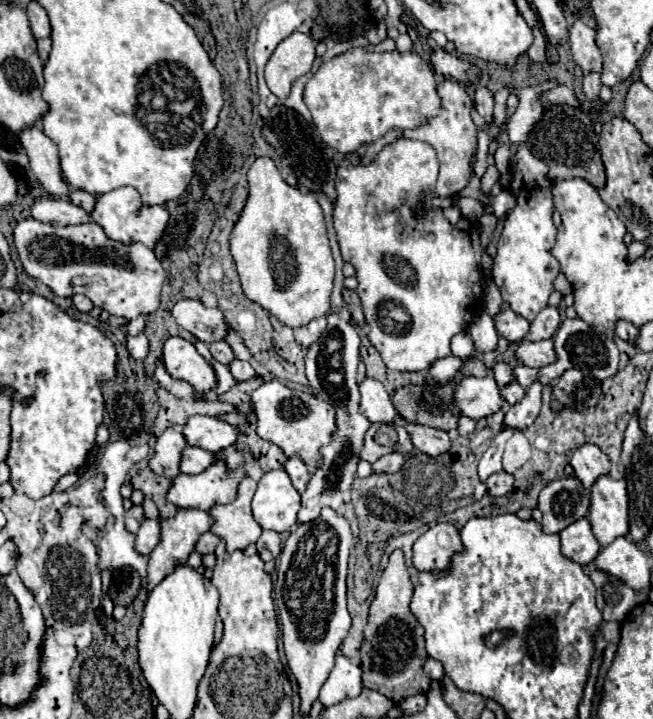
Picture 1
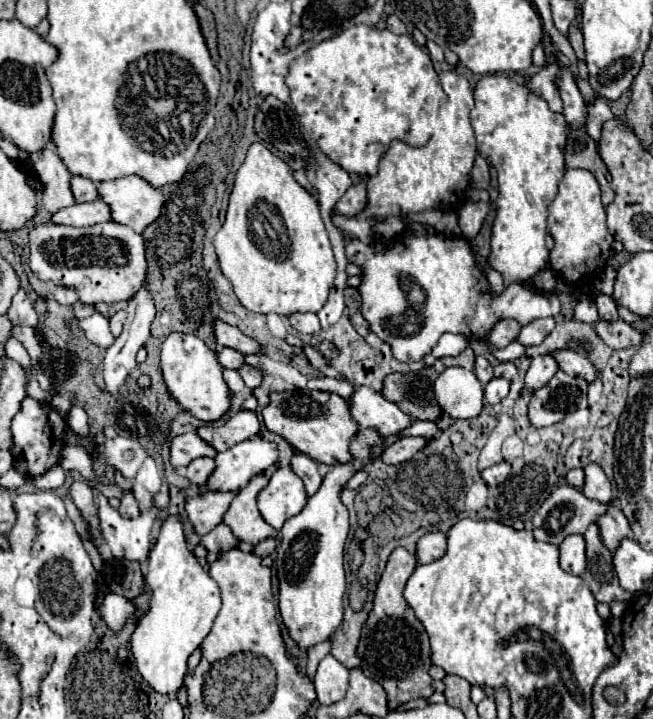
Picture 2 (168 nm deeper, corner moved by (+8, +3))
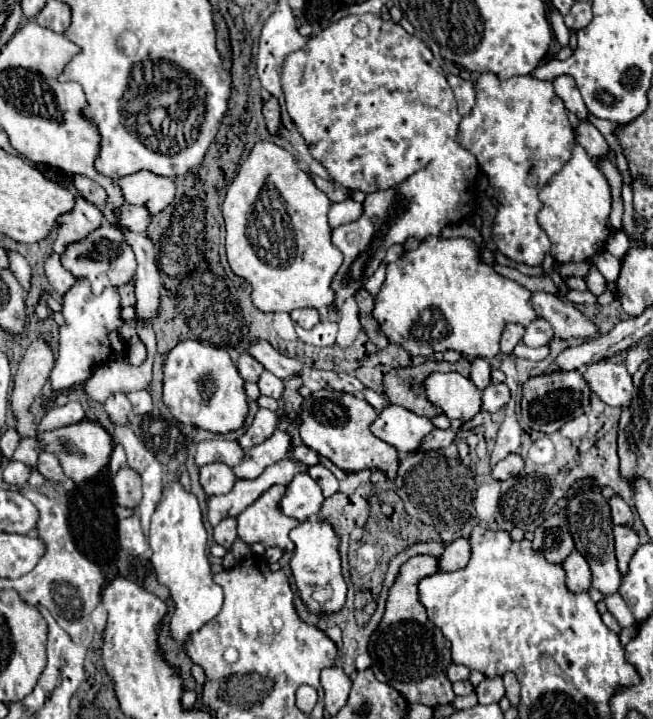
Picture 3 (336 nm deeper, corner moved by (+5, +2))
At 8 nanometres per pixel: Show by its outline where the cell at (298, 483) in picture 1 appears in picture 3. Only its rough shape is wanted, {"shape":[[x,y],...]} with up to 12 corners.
{"shape":[[313,465],[307,473],[317,481],[323,497],[339,489],[337,477],[323,465]]}

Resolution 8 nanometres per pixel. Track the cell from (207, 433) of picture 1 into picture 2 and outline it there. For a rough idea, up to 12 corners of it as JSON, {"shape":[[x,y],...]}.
{"shape":[[240,410],[224,424],[198,430],[218,452],[260,432],[256,412]]}

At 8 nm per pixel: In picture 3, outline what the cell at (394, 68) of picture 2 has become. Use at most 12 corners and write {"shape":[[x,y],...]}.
{"shape":[[349,15],[283,63],[345,189],[429,163],[457,101],[429,47]]}

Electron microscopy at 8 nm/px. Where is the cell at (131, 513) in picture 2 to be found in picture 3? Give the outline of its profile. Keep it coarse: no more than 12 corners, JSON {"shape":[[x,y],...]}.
{"shape":[[131,469],[113,477],[117,505],[137,509],[141,477]]}

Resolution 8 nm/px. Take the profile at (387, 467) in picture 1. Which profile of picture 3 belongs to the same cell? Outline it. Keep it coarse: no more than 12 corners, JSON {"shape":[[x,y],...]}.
{"shape":[[433,429],[419,445],[419,451],[431,451],[451,445],[453,429]]}

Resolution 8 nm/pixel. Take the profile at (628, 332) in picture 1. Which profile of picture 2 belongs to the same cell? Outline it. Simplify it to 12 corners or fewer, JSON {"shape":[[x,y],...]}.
{"shape":[[596,296],[600,320],[618,320],[612,296]]}

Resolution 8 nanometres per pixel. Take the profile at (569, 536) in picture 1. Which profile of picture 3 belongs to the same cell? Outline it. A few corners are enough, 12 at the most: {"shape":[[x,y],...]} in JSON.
{"shape":[[573,551],[563,567],[571,591],[587,591],[591,571],[585,557]]}

